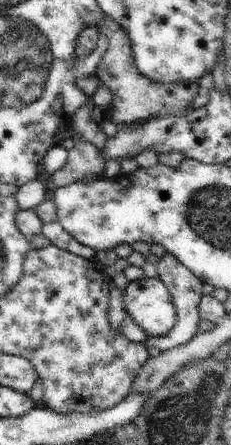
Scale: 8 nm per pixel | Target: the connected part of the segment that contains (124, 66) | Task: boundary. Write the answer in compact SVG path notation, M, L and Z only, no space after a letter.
M105 16L97 25L81 30L76 39L75 53L78 57L81 59L86 58L97 47L103 34L108 39L108 48L98 65L96 75L100 79L100 83L104 83L111 90L113 101L106 110L109 113L107 115L111 116L116 125L118 123L131 124L140 120L146 121L149 118L164 118L167 116L180 118L195 111L190 108L193 105L193 99L198 95L198 83L158 84L141 75L134 64L128 35L110 17Z

